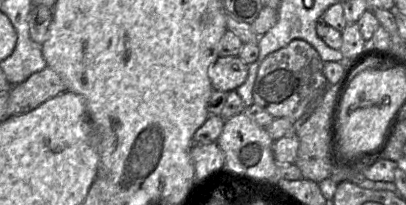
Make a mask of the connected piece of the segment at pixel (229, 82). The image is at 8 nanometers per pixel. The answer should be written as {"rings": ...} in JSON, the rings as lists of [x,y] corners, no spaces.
{"rings":[[[239,56],[218,57],[208,68],[214,90],[231,92],[241,86],[248,76],[249,66]]]}

